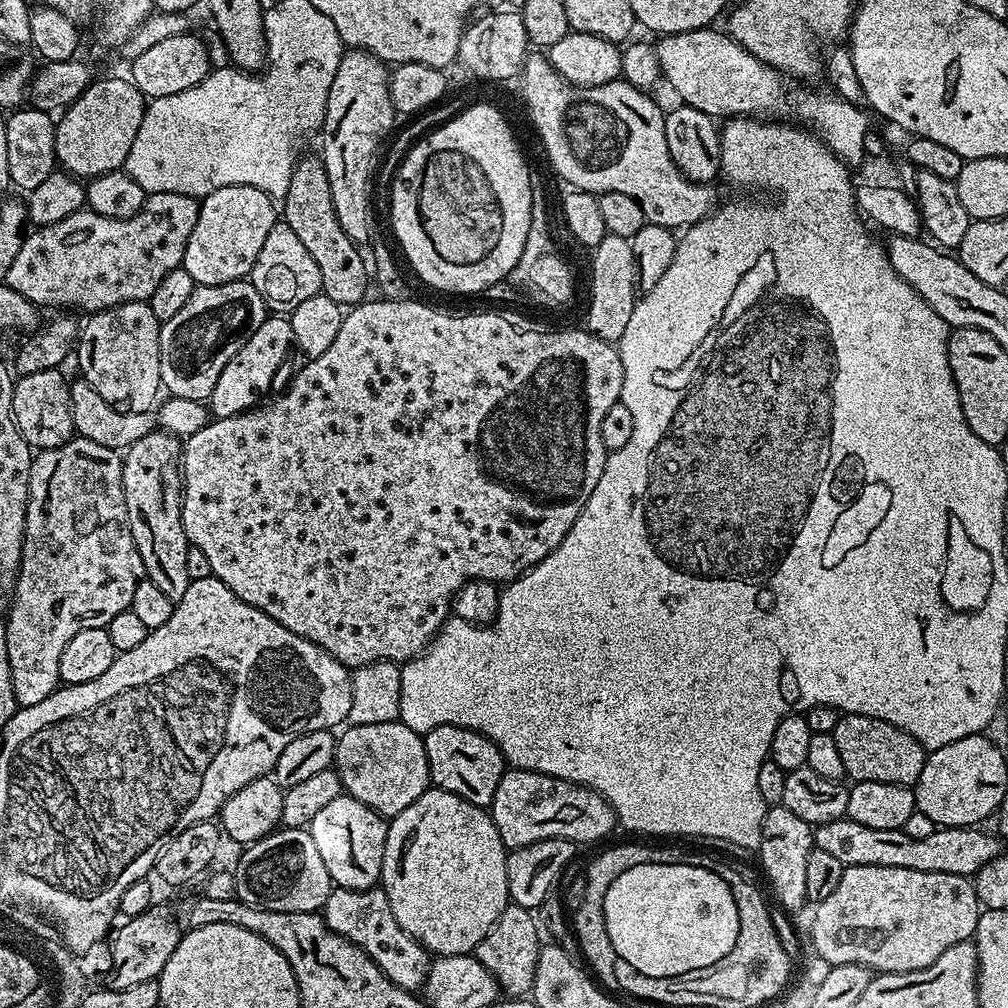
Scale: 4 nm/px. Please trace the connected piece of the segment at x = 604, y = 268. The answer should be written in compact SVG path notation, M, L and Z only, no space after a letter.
M604 236L602 242L591 253L592 256L592 293L588 296L587 331L609 342L619 342L626 334L630 314L638 299L636 287L636 267L632 242L617 236Z

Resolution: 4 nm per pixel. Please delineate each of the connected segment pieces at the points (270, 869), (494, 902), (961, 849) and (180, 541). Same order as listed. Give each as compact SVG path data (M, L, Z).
M286 828L272 832L266 838L247 845L240 861L234 865L236 874L236 899L262 910L282 910L283 912L314 912L323 909L326 898L332 893L333 883L326 866L314 846L314 838L308 828Z
M435 786L429 787L427 792L410 802L406 810L388 820L380 884L386 898L390 898L390 910L394 910L398 926L402 926L410 938L436 956L475 953L478 942L486 938L510 902L506 882L508 853L509 849L504 847L492 817L485 809L458 798L458 794L450 794Z
M847 818L817 824L814 828L814 846L818 850L827 850L845 866L894 866L906 870L926 870L942 874L958 874L975 877L976 871L986 862L990 862L1002 851L1002 844L995 835L980 832L979 827L942 828L937 827L934 834L927 838L910 838L899 828L894 830L870 830L862 822Z
M157 430L138 438L123 453L122 490L126 494L126 514L130 522L130 534L138 554L142 554L144 575L166 598L173 602L186 594L190 583L186 574L186 554L189 550L188 535L182 526L180 504L168 504L172 496L172 463L182 456L182 444L171 433Z

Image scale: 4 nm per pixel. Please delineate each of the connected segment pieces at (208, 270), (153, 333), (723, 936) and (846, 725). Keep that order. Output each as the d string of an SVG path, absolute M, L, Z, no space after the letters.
M222 186L222 190L214 190L209 196L203 197L199 205L198 222L194 222L194 228L190 230L184 251L182 266L186 274L194 278L197 286L222 286L226 282L251 277L254 262L258 262L258 253L262 251L270 230L278 223L278 208L272 197L254 186Z
M135 300L119 304L113 308L103 308L101 312L93 312L78 332L78 339L74 344L74 360L80 367L79 375L94 386L106 402L123 406L129 412L146 412L157 403L156 395L161 395L160 383L160 325L162 321L154 318L154 310L147 302Z
M639 864L630 866L630 870L622 870L614 882L610 882L610 890L606 890L604 903L606 914L606 934L610 934L610 942L614 942L614 950L634 966L634 970L642 970L642 974L662 978L663 976L681 976L694 970L702 970L702 966L714 966L730 950L734 950L736 939L740 933L738 906L734 902L734 894L730 886L718 874L702 866L686 866L685 864Z
M849 712L841 715L838 726L832 731L838 746L845 777L852 782L890 782L891 784L915 785L918 774L922 774L926 749L910 734L862 714Z

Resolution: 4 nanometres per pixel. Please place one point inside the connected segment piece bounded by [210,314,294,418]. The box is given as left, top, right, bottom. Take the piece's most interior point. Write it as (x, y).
(249, 375)

